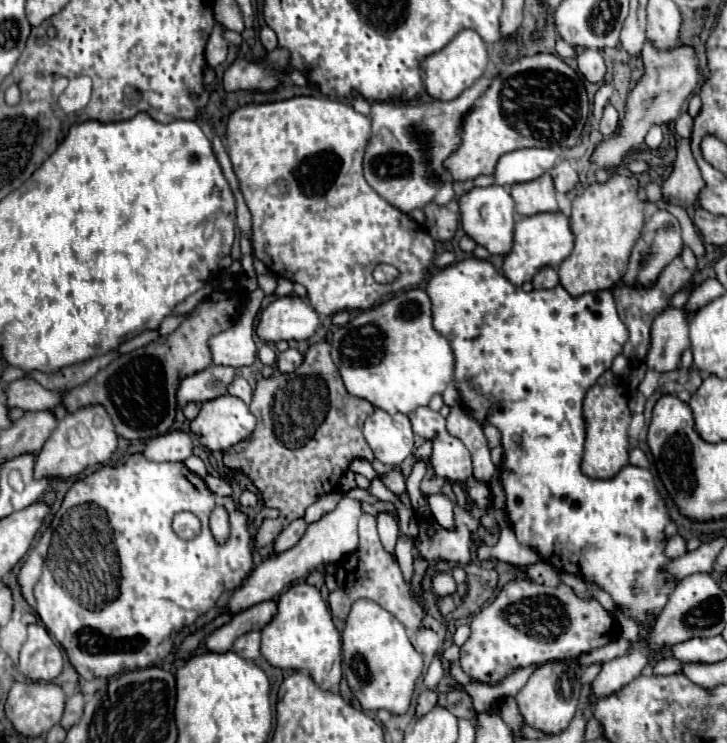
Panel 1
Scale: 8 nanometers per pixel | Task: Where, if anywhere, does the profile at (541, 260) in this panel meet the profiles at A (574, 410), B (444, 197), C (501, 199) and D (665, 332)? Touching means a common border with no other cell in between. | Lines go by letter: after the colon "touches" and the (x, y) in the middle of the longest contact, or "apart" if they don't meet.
A: touches (509, 280)
B: apart
C: touches (512, 237)
D: apart

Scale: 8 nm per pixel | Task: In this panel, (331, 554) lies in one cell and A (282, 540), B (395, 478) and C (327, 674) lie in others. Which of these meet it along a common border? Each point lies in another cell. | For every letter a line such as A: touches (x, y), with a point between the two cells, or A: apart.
A: touches (295, 544)
B: apart
C: touches (289, 587)

